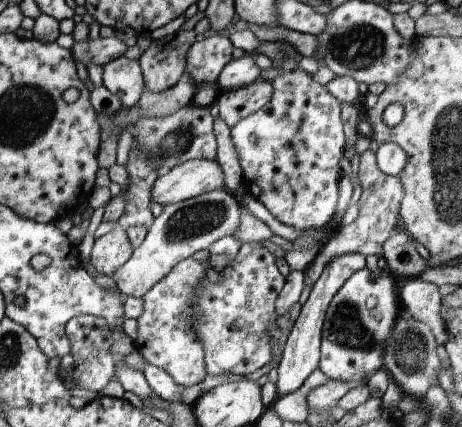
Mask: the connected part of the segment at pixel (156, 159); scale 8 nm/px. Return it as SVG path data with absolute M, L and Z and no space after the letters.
M191 103L167 117L141 117L130 131L138 155L156 168L158 176L162 176L190 160L217 160L217 139L213 133L213 121L215 119L211 117L210 107L205 109Z

